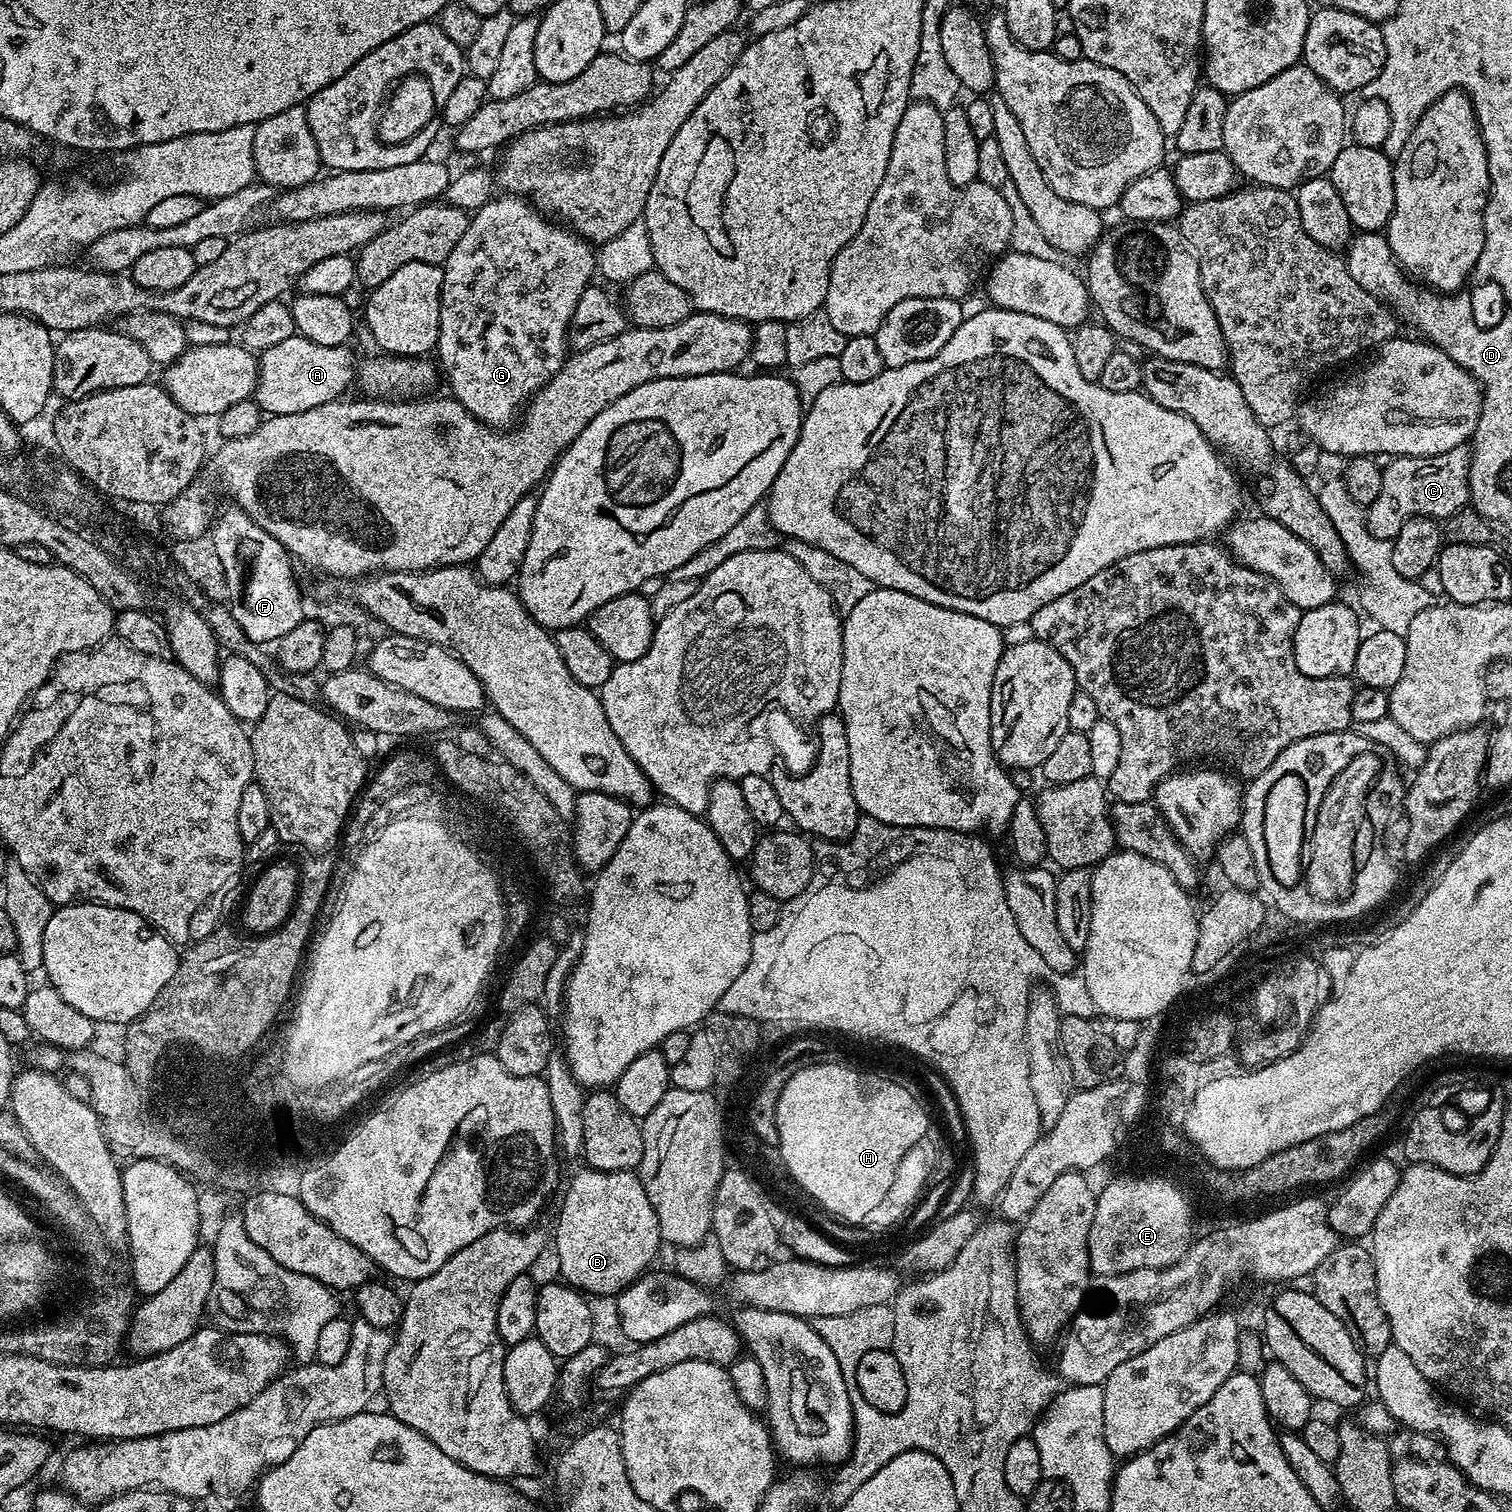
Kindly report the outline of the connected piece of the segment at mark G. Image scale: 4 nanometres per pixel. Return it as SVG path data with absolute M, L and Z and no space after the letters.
M515 194L503 195L497 195L476 209L468 221L466 234L462 234L458 246L454 246L454 250L450 250L450 254L443 262L444 277L440 291L440 329L438 330L438 342L434 349L439 371L442 373L443 379L444 376L448 379L448 388L452 391L449 392L451 399L461 404L475 420L481 420L489 428L497 430L507 429L504 428L507 424L509 426L515 425L528 401L546 386L546 382L550 382L550 378L554 378L554 374L560 372L564 361L570 355L568 327L572 321L572 315L578 306L584 289L593 283L592 272L594 276L597 271L596 252L589 241L581 238L577 232L573 232L571 227L560 222L553 222L536 207L535 203L529 202L525 197Z

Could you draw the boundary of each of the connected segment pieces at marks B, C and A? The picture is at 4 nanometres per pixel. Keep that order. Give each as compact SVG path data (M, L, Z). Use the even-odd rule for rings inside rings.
M587 1166L581 1169L569 1182L564 1201L560 1204L560 1213L556 1216L556 1260L564 1275L561 1276L563 1283L572 1285L589 1297L615 1298L631 1289L653 1267L652 1259L662 1248L658 1214L654 1214L654 1206L650 1206L650 1198L646 1198L646 1190L635 1171L603 1172Z
M1467 447L1446 450L1446 454L1433 456L1397 456L1383 465L1382 490L1378 498L1367 505L1368 529L1383 540L1395 540L1398 530L1410 518L1431 516L1437 522L1447 520L1450 514L1465 507L1468 498L1468 457Z
M302 335L286 338L286 342L278 342L278 346L270 346L270 350L259 353L258 378L254 399L261 413L268 416L282 414L302 414L302 410L314 410L314 406L322 406L331 400L339 400L344 392L358 376L357 361L352 361L351 347L335 348L334 346L318 346L318 342L310 342Z

